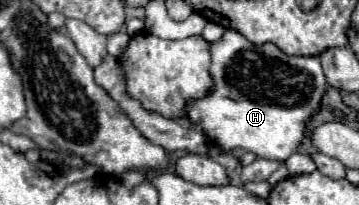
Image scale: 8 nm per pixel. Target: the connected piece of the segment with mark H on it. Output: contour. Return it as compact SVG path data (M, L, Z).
M227 29L223 39L219 39L219 43L211 43L209 49L209 75L213 79L213 87L205 97L187 101L187 121L199 125L203 133L225 151L253 151L257 157L263 159L285 161L291 153L297 151L303 139L305 119L317 111L319 99L325 93L325 75L319 57L289 57L271 43L267 43L265 51L265 47L249 43L233 29Z

